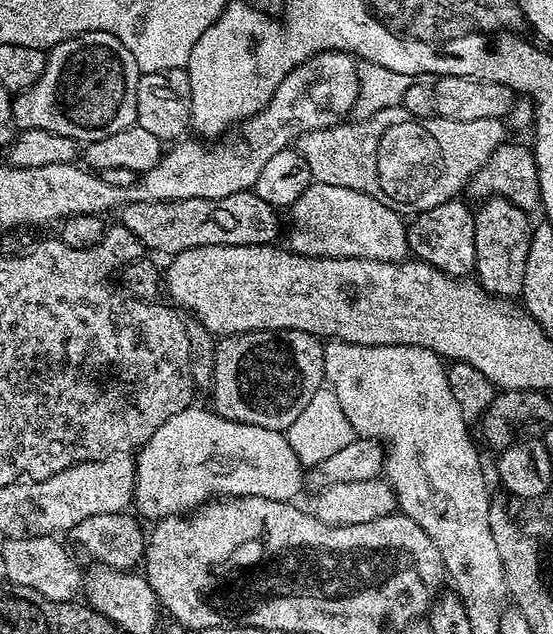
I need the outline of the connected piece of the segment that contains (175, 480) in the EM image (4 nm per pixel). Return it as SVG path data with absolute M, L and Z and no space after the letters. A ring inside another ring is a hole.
M198 406L185 407L176 417L168 417L140 449L132 507L143 520L190 513L215 497L251 495L285 503L302 483L304 487L303 463L283 432L228 421Z

